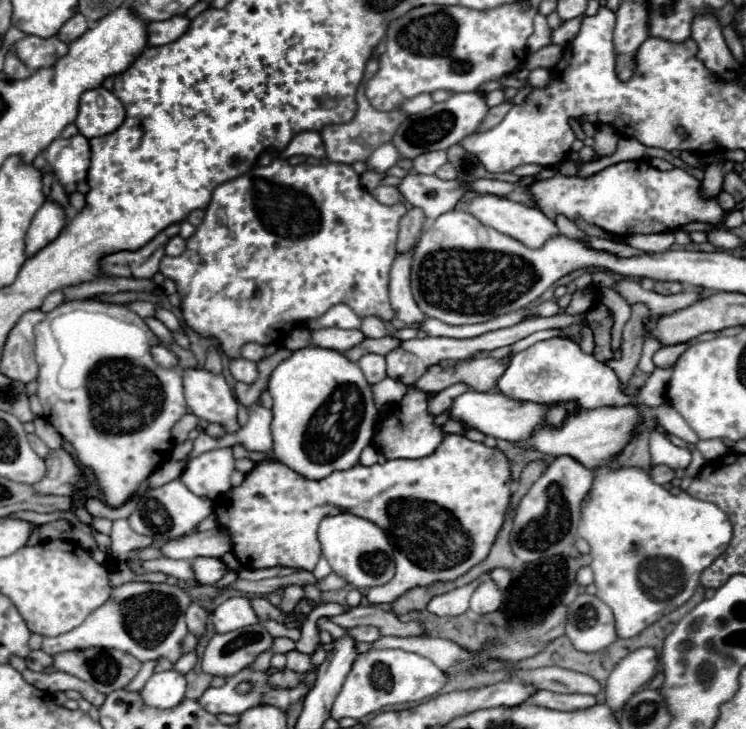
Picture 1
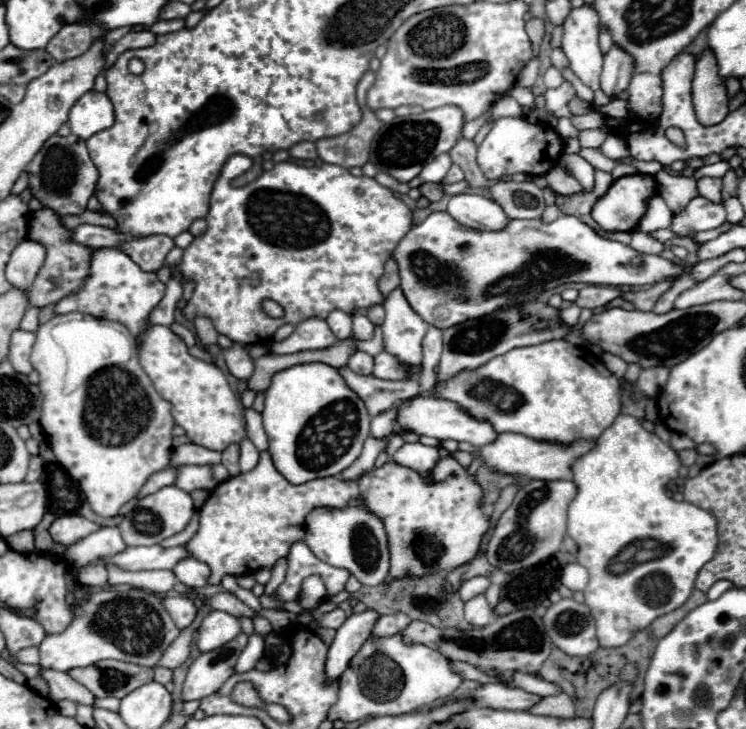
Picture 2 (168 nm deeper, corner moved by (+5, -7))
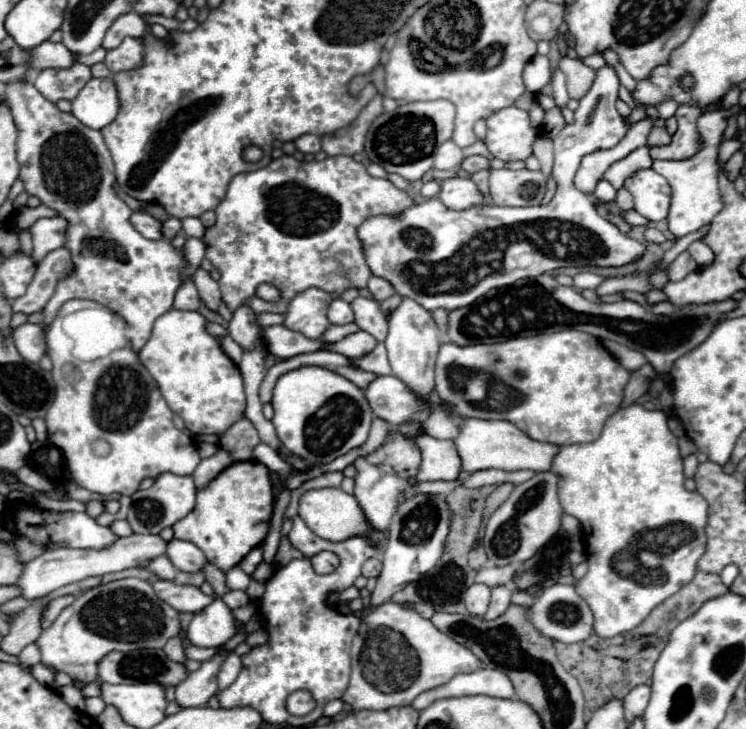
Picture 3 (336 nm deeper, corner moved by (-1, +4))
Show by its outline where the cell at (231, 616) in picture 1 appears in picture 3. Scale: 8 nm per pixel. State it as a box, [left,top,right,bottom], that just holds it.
[187,598,237,648]

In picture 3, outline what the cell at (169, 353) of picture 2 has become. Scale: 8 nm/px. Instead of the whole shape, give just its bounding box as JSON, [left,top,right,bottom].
[139,310,245,436]

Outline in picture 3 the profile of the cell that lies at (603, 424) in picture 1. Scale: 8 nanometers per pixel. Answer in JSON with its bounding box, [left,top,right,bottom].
[453,420,559,472]

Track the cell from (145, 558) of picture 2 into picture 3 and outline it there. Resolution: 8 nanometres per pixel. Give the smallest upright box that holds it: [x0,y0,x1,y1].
[15,534,167,600]

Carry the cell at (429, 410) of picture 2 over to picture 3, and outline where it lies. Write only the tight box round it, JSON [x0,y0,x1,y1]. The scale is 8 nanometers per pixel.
[363,376,429,426]

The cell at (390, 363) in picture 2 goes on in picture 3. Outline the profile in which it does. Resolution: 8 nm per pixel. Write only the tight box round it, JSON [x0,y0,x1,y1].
[351,342,391,376]

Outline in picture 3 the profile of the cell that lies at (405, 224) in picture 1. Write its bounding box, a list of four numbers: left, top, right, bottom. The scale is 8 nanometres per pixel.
[367,276,395,302]

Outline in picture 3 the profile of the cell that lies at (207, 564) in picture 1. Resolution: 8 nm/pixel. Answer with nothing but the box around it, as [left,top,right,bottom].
[167,540,205,572]

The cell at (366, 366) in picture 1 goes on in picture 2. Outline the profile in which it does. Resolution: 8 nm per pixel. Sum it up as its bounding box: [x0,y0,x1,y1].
[349,351,373,375]

